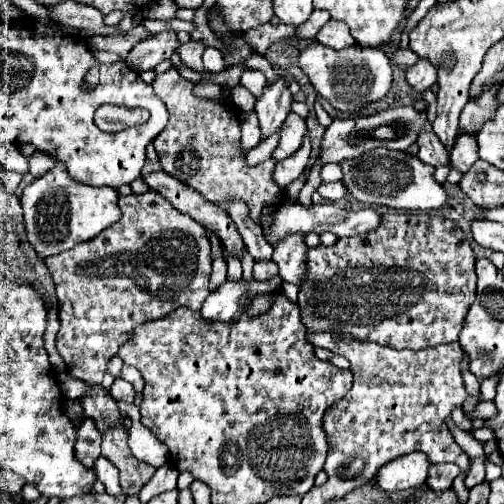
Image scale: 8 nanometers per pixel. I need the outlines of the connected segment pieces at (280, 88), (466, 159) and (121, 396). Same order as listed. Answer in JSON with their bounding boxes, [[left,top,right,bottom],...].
[[256,75,292,137],[450,133,478,173],[110,379,136,403]]

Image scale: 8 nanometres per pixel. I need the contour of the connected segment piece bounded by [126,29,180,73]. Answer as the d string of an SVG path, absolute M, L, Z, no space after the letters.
M162 31L162 33L156 33L156 35L150 35L148 39L140 41L126 57L126 63L142 73L146 69L154 69L162 59L168 59L174 49L180 47L180 41L178 41L178 35L176 31Z

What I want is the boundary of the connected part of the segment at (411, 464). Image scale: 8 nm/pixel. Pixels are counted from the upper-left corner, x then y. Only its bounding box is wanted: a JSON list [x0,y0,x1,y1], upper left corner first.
[376,451,432,493]

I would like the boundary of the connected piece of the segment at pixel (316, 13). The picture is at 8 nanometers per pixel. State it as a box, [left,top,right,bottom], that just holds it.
[295,9,331,39]

